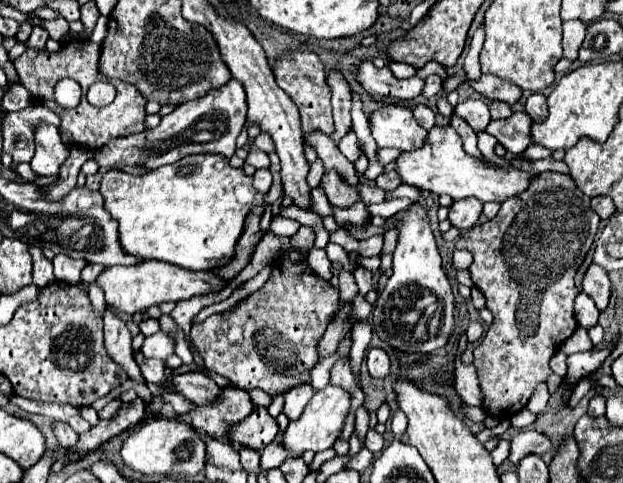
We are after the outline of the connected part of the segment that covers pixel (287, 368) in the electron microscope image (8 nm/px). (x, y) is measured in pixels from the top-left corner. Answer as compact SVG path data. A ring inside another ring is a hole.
M278 260L272 268L270 280L258 292L242 300L230 314L214 314L204 322L192 324L190 340L196 352L200 352L204 366L210 372L228 378L240 388L260 388L270 396L278 396L300 384L310 382L310 372L318 362L316 346L338 310L340 310L340 292L332 288L326 280L322 280L318 274L314 274L308 262ZM230 324L236 324L242 330L228 332Z

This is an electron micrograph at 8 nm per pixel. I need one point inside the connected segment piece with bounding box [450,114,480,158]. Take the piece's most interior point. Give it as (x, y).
(466, 133)

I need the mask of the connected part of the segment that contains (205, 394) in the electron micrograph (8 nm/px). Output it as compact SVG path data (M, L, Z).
M200 372L178 374L172 378L172 382L176 382L178 394L188 398L196 406L214 404L222 394L222 388L218 388L212 378L208 378L206 374L200 374Z

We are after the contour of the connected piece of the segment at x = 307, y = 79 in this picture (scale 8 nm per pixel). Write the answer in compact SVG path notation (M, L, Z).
M296 52L290 58L278 60L274 66L274 76L276 76L278 86L296 102L300 116L302 116L302 132L304 134L310 134L314 130L330 134L334 130L332 106L330 106L330 88L326 84L324 66L314 52Z

